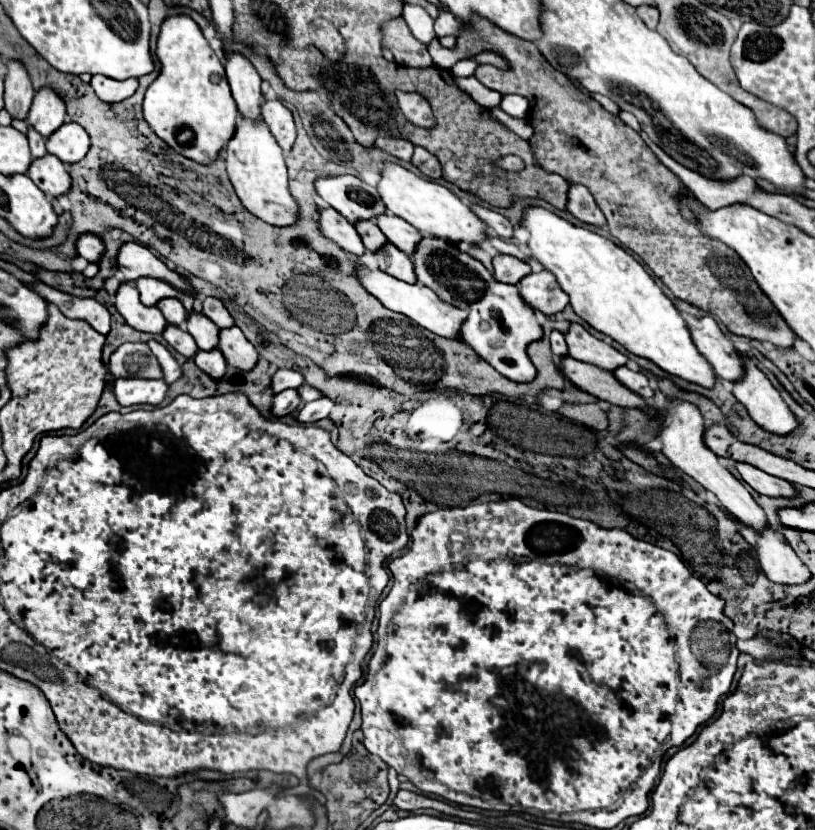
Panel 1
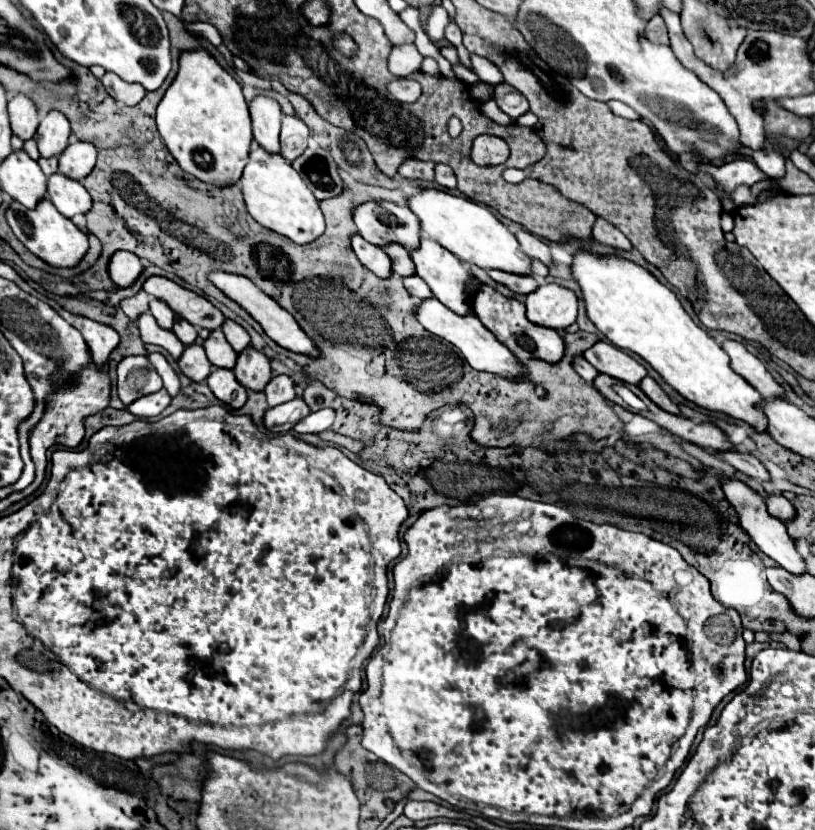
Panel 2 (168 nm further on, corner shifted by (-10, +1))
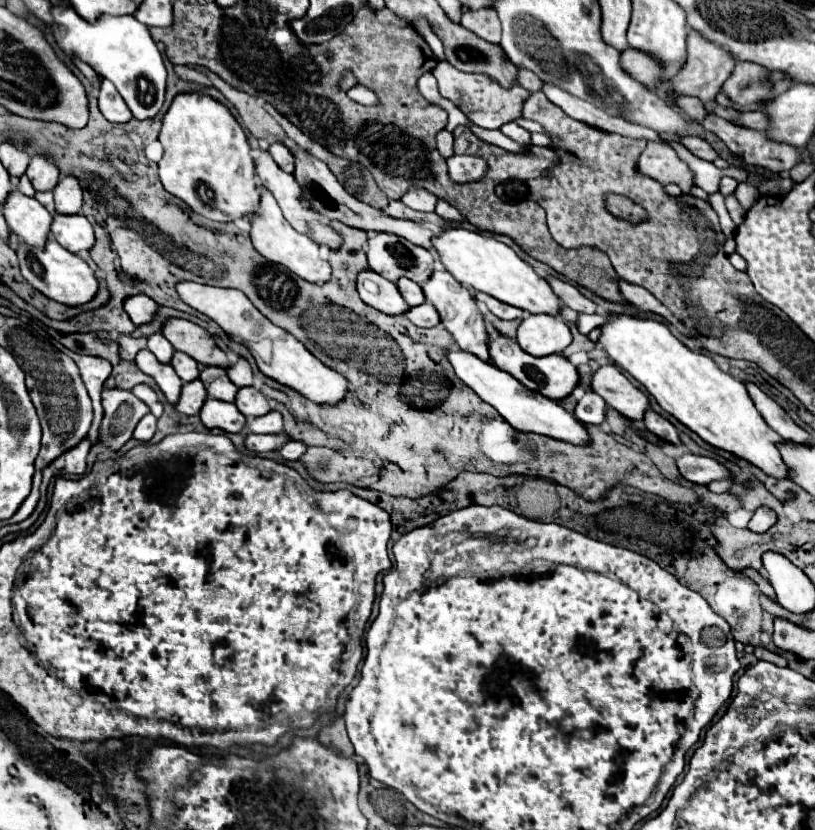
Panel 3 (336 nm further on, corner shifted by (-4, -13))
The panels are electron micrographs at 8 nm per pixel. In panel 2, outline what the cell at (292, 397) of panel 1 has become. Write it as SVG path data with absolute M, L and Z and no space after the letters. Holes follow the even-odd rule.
M293 399L289 403L283 403L283 405L277 405L277 407L271 407L265 417L263 417L263 423L265 423L265 429L271 431L271 433L287 433L293 429L293 425L297 421L301 421L303 417L307 417L311 411L309 407L305 405L303 399Z

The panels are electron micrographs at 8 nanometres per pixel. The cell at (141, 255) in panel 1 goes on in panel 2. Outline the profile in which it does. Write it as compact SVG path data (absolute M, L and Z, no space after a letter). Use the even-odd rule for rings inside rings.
M149 277L145 281L143 287L151 297L167 303L171 307L171 311L189 321L191 325L199 327L199 329L207 329L207 331L215 331L225 323L223 313L213 307L207 299L203 299L201 295L179 287L177 283L165 279L165 277Z

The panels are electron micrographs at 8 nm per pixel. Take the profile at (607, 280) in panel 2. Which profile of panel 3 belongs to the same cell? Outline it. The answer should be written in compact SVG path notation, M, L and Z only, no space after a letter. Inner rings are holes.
M609 313L607 321L603 325L597 327L599 329L599 347L619 365L623 367L627 373L631 373L653 397L655 401L663 407L663 411L667 411L669 415L673 415L677 421L681 421L683 425L687 425L691 431L695 431L703 441L707 441L713 447L731 451L733 455L753 463L755 467L763 469L767 475L783 479L787 477L787 467L781 461L781 455L775 447L775 443L781 443L783 437L779 437L759 415L759 411L755 409L745 385L731 377L729 373L721 371L711 357L691 351L687 349L671 331L663 321L657 319L641 319L635 315L627 315L627 313Z

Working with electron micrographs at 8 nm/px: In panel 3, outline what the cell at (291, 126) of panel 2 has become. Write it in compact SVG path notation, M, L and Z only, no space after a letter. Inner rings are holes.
M273 143L273 145L269 147L269 151L271 151L275 163L279 163L279 167L281 167L283 171L293 173L293 169L295 169L295 157L293 157L293 153L291 153L283 143Z

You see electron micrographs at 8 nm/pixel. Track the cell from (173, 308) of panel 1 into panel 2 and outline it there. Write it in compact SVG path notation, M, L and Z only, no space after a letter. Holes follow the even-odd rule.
M181 319L175 321L175 325L173 325L173 333L177 335L177 339L179 339L185 347L193 345L195 339L197 339L197 329L195 329L193 325L189 325L187 321L181 321Z

